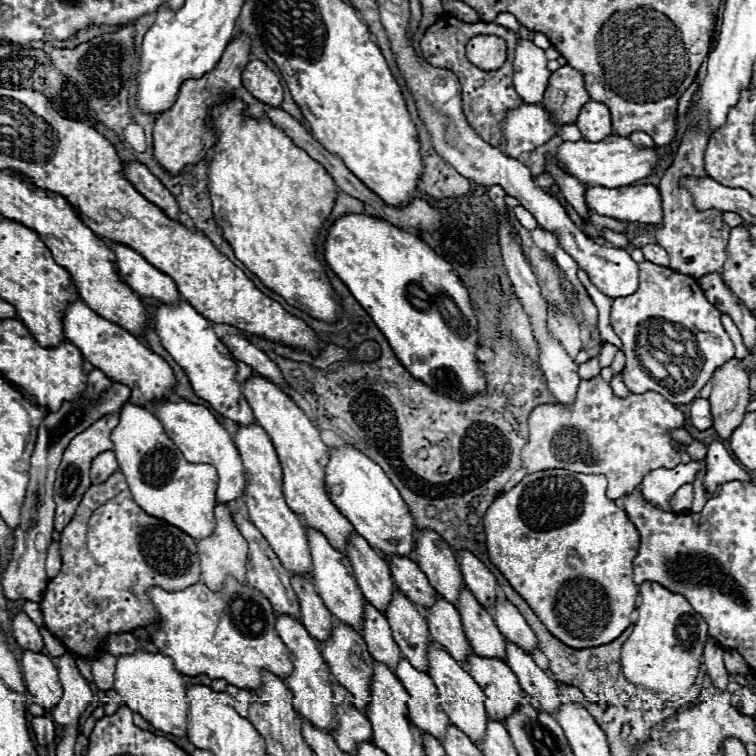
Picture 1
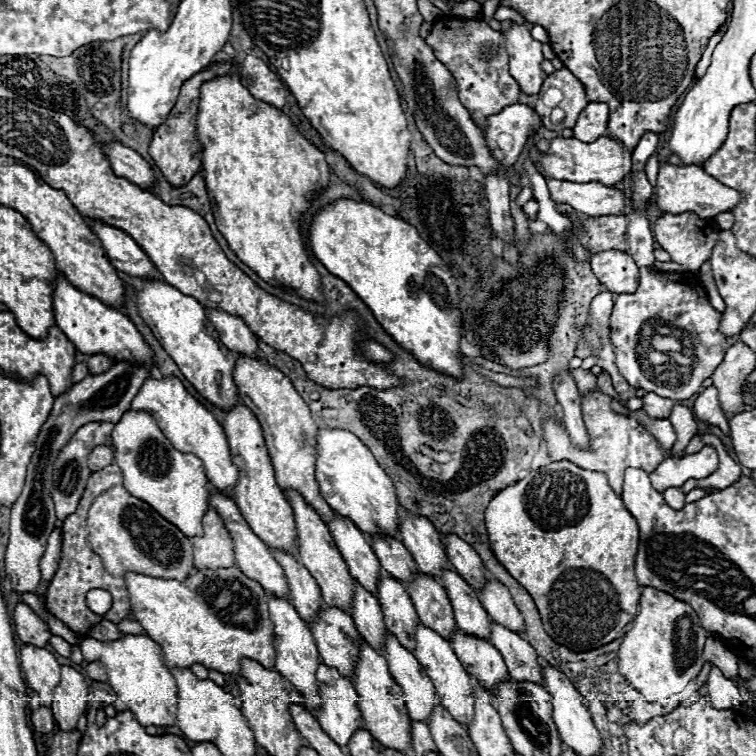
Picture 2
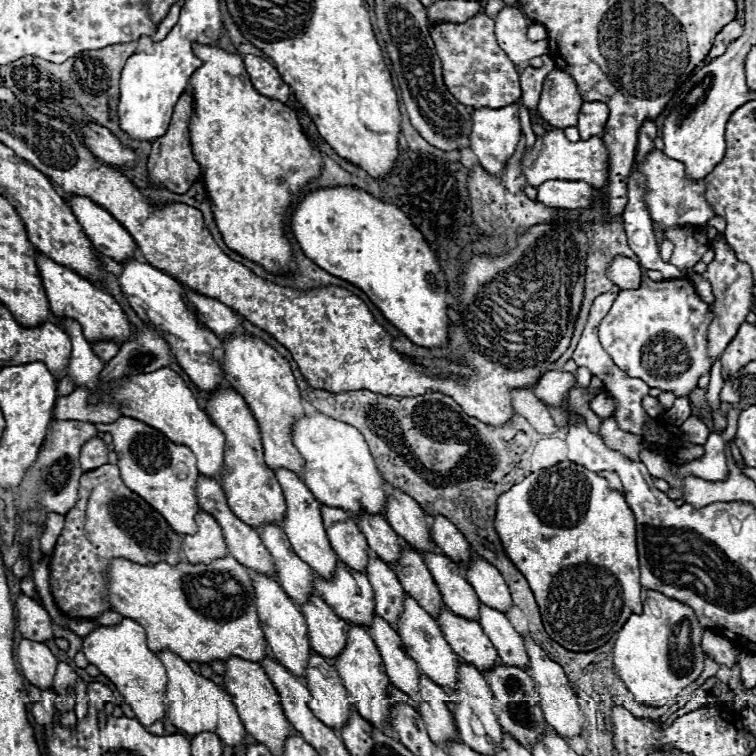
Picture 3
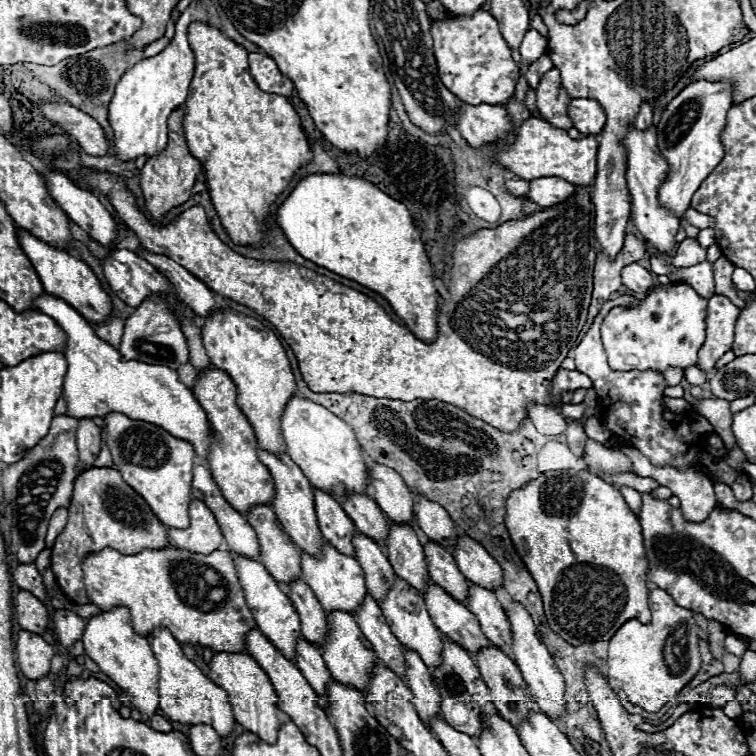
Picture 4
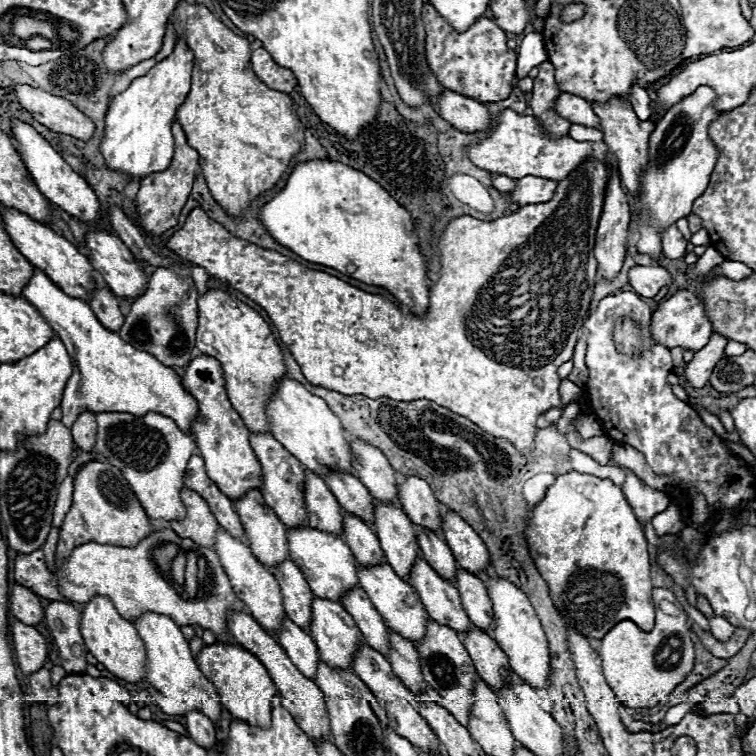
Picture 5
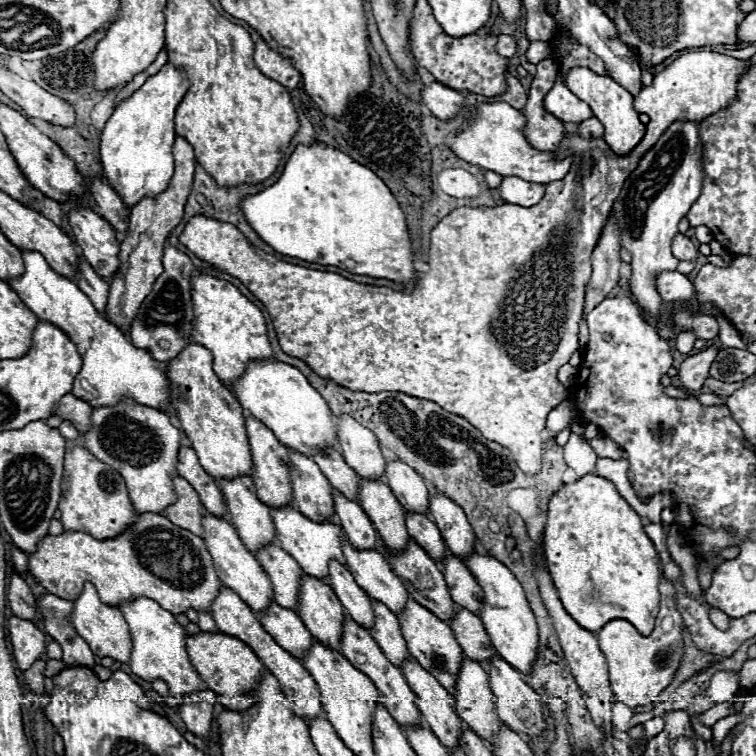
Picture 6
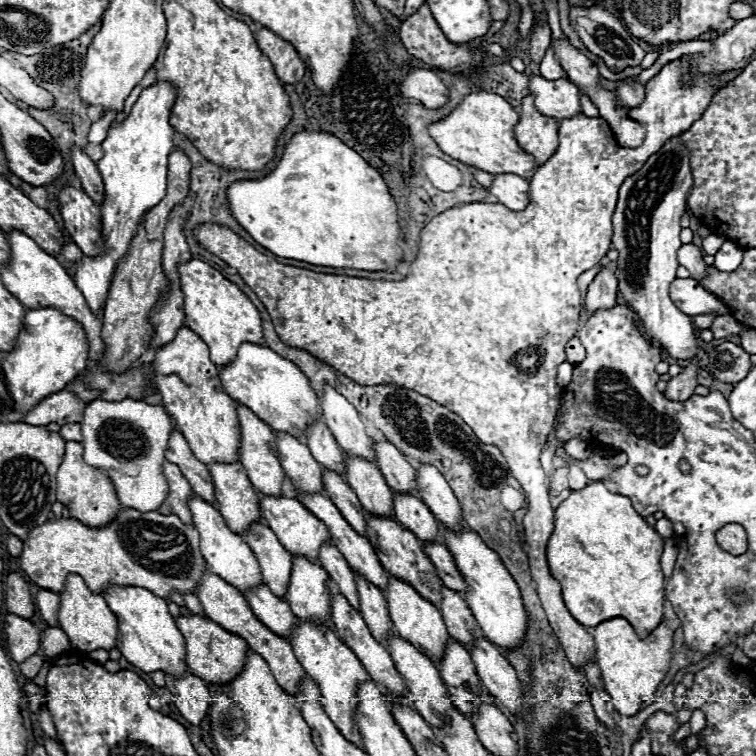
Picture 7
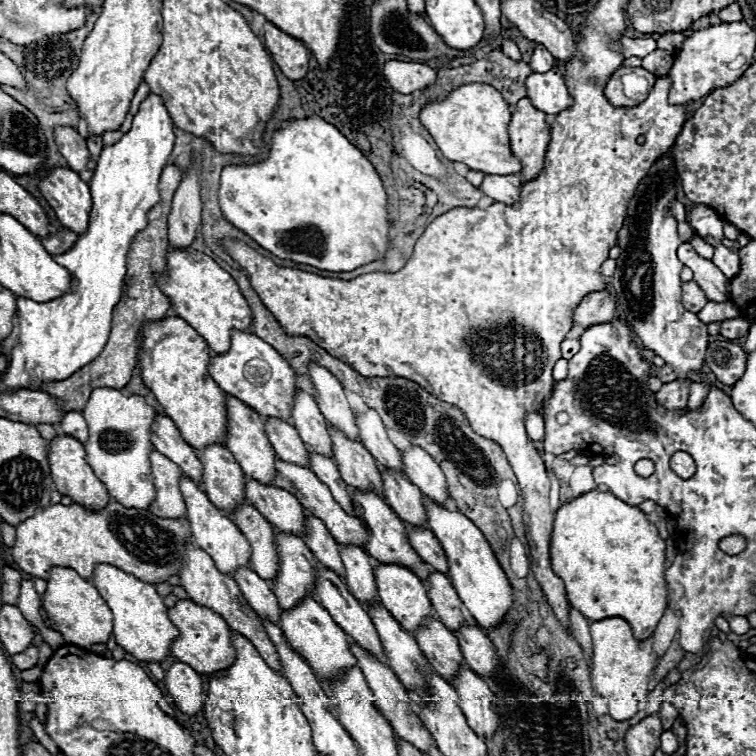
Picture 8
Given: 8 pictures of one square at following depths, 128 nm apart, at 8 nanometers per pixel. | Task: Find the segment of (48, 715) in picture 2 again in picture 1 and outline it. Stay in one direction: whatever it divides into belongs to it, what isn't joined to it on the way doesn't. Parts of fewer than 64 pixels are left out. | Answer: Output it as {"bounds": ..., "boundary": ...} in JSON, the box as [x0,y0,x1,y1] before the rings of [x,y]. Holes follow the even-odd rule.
{"bounds":[30,716,54,746],"boundary":[[[36,716],[30,720],[30,729],[36,736],[36,742],[46,746],[54,740],[54,724],[50,718],[44,718],[44,716]]]}

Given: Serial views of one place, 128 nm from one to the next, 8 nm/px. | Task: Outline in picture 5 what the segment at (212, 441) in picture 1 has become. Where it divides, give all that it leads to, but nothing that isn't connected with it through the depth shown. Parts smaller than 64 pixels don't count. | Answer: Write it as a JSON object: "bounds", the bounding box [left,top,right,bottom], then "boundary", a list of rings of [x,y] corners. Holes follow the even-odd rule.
{"bounds":[22,270,198,434],"boundary":[[[34,270],[32,280],[22,290],[22,296],[38,308],[38,312],[46,318],[46,322],[56,330],[58,338],[64,342],[68,354],[74,354],[72,360],[76,368],[66,382],[62,396],[62,422],[72,426],[80,412],[128,412],[134,416],[144,416],[148,412],[156,412],[168,416],[176,422],[182,432],[192,434],[192,424],[198,420],[196,400],[184,392],[180,376],[160,364],[154,356],[134,350],[130,344],[122,342],[116,332],[106,330],[90,306],[84,300],[66,296],[56,284],[48,280],[46,274]]]}

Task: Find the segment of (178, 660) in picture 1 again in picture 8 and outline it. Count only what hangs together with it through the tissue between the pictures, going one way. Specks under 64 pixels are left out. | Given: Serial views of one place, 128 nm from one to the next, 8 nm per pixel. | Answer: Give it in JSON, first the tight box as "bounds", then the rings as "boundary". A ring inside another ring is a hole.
{"bounds":[12,502,192,584],"boundary":[[[110,502],[100,512],[90,512],[78,504],[62,506],[62,504],[50,504],[48,508],[36,512],[36,516],[28,518],[16,528],[16,544],[12,548],[14,562],[20,566],[20,570],[28,572],[34,578],[48,580],[52,566],[72,568],[82,578],[90,580],[96,564],[112,564],[120,568],[122,572],[128,572],[136,576],[138,580],[144,580],[146,584],[162,584],[168,582],[170,576],[178,576],[180,568],[184,564],[186,556],[186,544],[192,540],[190,524],[180,518],[158,518],[150,510],[136,510],[136,508],[124,508],[118,502]]]}

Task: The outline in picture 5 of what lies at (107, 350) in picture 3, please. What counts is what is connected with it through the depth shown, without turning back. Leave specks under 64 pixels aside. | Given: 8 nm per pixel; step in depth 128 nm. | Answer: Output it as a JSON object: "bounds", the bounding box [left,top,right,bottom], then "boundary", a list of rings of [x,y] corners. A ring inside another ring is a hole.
{"bounds":[90,288,124,332],"boundary":[[[96,288],[90,300],[90,308],[100,320],[100,324],[104,324],[104,328],[112,332],[118,332],[120,324],[124,324],[124,316],[118,310],[118,300],[120,298],[114,296],[110,290],[100,290],[100,288]]]}

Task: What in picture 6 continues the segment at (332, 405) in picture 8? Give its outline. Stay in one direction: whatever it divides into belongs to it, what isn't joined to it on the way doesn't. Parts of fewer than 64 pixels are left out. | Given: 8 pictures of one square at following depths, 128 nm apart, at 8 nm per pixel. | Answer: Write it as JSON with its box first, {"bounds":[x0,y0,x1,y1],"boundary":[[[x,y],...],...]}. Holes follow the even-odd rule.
{"bounds":[334,416,386,480],"boundary":[[[352,416],[334,418],[338,424],[338,444],[348,466],[356,470],[360,478],[384,480],[386,460],[380,452],[376,436],[360,426]]]}

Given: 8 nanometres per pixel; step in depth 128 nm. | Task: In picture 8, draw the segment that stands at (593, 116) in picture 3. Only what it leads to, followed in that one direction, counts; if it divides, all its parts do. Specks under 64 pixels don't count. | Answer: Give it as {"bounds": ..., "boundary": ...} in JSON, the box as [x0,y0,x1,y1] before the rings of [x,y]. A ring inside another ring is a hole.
{"bounds":[526,68,572,114],"boundary":[[[558,68],[546,74],[532,72],[526,80],[526,90],[532,106],[542,110],[544,114],[560,114],[562,110],[568,110],[572,106],[572,96]]]}

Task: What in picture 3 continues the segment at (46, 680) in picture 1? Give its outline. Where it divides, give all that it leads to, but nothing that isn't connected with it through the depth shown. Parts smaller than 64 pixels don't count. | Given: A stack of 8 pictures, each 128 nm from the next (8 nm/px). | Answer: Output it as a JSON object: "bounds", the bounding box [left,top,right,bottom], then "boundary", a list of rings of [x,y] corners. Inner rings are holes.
{"bounds":[16,638,58,690],"boundary":[[[24,638],[18,644],[16,654],[18,654],[18,664],[22,668],[22,674],[30,684],[34,684],[40,690],[52,688],[58,660],[44,642],[34,642]]]}

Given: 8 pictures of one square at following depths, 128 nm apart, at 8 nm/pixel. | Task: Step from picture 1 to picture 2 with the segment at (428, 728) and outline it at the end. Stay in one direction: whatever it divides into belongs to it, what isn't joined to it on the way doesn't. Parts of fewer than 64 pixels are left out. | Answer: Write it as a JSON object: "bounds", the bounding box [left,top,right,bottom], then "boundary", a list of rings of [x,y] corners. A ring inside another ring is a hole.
{"bounds":[382,636,438,722],"boundary":[[[388,636],[386,640],[388,642],[386,648],[382,650],[382,656],[388,660],[392,678],[404,690],[408,716],[412,720],[428,722],[438,700],[432,680],[426,676],[424,668],[418,664],[414,654],[408,652],[394,636]]]}

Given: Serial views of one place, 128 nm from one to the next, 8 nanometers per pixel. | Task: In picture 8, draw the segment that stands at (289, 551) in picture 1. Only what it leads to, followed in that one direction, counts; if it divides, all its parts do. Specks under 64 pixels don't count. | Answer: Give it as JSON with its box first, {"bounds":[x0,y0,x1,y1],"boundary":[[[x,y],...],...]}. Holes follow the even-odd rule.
{"bounds":[138,316,228,450],"boundary":[[[180,316],[148,322],[142,328],[142,348],[138,356],[144,384],[154,392],[166,416],[174,420],[182,438],[194,448],[204,450],[210,444],[224,444],[228,432],[226,392],[208,374],[210,350],[206,340]]]}

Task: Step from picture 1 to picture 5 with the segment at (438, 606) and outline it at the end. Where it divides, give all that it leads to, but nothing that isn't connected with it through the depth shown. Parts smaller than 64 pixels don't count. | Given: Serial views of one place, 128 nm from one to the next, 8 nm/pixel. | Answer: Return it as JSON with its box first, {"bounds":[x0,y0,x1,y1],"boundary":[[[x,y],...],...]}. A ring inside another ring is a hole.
{"bounds":[374,500,420,582],"boundary":[[[374,500],[374,506],[376,506],[374,530],[380,538],[386,560],[396,570],[398,576],[410,582],[410,570],[416,558],[420,556],[420,546],[414,534],[414,526],[402,512],[402,508],[380,500]]]}

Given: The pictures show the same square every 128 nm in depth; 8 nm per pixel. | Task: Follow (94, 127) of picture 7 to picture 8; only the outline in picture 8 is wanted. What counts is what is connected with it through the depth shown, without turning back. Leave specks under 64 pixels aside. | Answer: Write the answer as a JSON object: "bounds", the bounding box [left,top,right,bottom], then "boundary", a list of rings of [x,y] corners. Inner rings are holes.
{"bounds":[87,135,103,163],"boundary":[[[91,135],[87,139],[87,147],[92,155],[92,159],[97,163],[100,152],[103,148],[102,136]]]}

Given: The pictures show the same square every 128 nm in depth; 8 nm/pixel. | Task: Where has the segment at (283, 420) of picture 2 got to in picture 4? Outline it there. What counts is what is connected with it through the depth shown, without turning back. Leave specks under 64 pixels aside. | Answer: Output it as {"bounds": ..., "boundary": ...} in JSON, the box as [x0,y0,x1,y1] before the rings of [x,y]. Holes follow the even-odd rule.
{"bounds":[202,310,296,454],"boundary":[[[234,310],[214,312],[202,328],[204,346],[212,360],[212,366],[224,370],[236,384],[238,406],[246,414],[248,422],[254,426],[258,446],[266,452],[280,454],[286,452],[280,416],[284,414],[288,400],[296,394],[296,382],[280,340],[274,332],[272,336],[268,332],[270,330],[264,328],[258,320],[242,316]]]}

